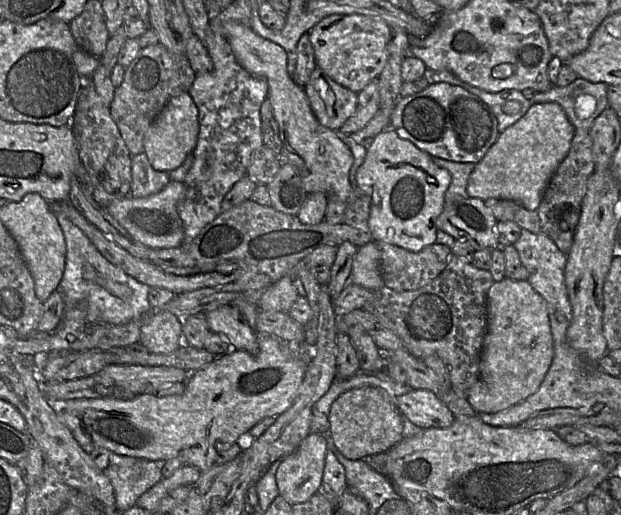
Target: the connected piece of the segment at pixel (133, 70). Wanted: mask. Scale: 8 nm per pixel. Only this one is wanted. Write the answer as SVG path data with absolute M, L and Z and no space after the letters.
M160 43L141 49L135 60L125 69L123 82L115 89L109 108L133 156L144 152L144 137L150 125L171 98L189 93L195 76L186 54L172 53Z

